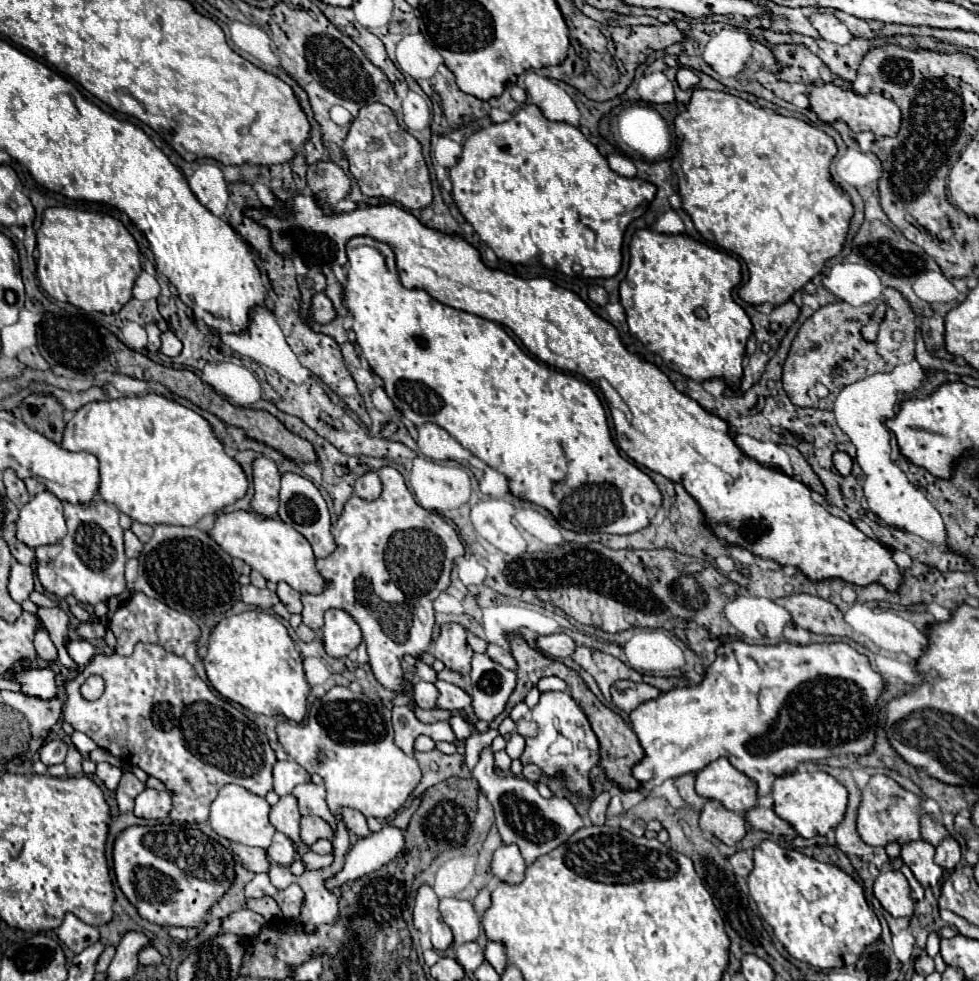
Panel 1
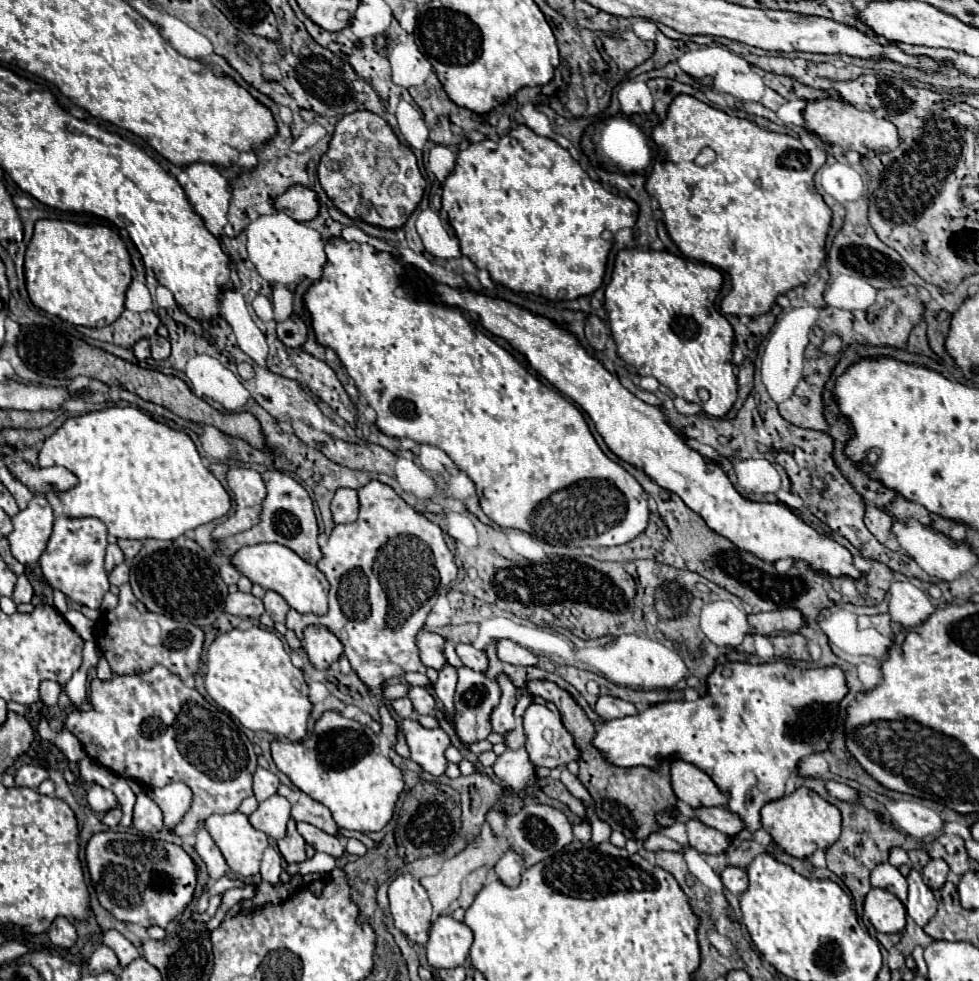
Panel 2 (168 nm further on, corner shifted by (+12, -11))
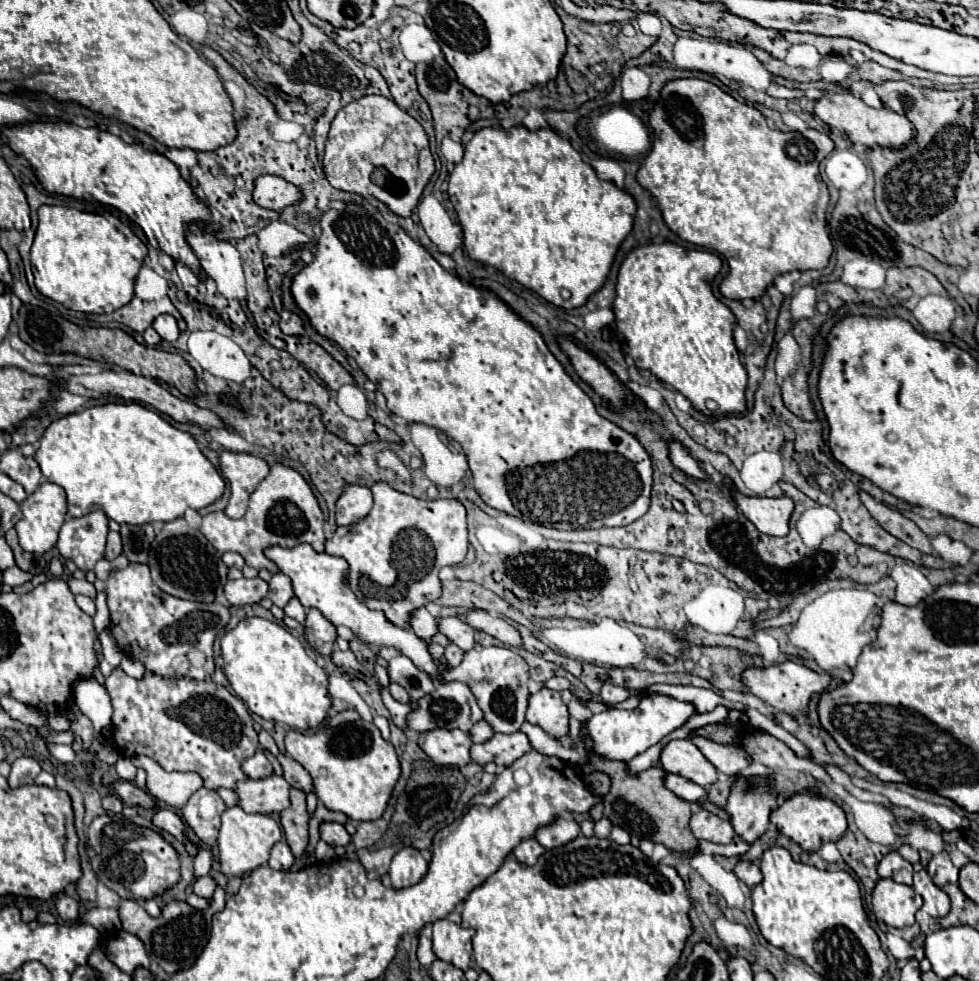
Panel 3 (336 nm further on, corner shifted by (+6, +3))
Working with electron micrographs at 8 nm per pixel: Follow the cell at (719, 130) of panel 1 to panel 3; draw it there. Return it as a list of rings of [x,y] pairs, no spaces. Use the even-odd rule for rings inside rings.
[[[673,79],[667,81],[661,89],[661,95],[653,107],[653,111],[649,113],[649,125],[653,127],[653,147],[649,151],[649,155],[645,157],[643,165],[637,171],[637,183],[647,189],[661,213],[663,213],[663,221],[667,215],[667,227],[679,235],[681,239],[695,243],[699,247],[707,247],[715,253],[719,253],[721,257],[727,259],[729,263],[729,273],[723,279],[723,283],[719,285],[721,295],[729,297],[729,299],[757,299],[765,293],[767,285],[771,285],[775,281],[777,275],[787,273],[787,271],[805,271],[805,269],[823,269],[829,263],[829,257],[833,253],[833,245],[827,233],[827,221],[825,221],[825,211],[829,205],[829,191],[827,185],[823,183],[821,175],[819,175],[819,161],[825,159],[833,149],[833,141],[829,139],[829,135],[819,133],[815,129],[805,129],[805,131],[789,131],[789,133],[781,133],[777,129],[769,129],[765,117],[751,105],[747,103],[739,103],[737,99],[733,99],[729,93],[721,91],[715,83],[711,81],[703,81],[703,79]]]

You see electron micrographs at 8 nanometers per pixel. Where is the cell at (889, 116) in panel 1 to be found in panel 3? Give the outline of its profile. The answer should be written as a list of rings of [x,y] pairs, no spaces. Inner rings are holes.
[[[825,93],[815,101],[815,115],[831,129],[845,133],[853,143],[861,143],[865,147],[903,147],[911,143],[911,137],[915,137],[913,125],[905,115],[899,115],[887,107],[873,109],[851,93]]]

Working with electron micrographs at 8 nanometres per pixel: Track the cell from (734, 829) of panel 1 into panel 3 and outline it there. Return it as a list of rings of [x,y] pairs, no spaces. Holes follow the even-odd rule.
[[[697,811],[693,817],[691,817],[691,833],[701,841],[711,841],[711,843],[729,843],[733,837],[735,837],[735,831],[731,827],[729,821],[717,817],[715,813],[709,813],[709,811]]]

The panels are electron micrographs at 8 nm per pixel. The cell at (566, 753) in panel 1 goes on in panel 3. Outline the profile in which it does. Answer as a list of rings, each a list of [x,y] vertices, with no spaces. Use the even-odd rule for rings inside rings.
[[[543,687],[537,693],[529,695],[527,721],[539,725],[551,737],[561,739],[563,735],[569,733],[567,719],[569,719],[569,711],[567,705],[561,701],[559,691],[551,691]]]

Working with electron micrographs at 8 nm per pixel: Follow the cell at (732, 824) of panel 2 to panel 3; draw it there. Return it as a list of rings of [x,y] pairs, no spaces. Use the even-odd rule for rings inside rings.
[[[665,773],[663,783],[667,785],[669,791],[673,791],[675,795],[679,795],[681,799],[685,799],[685,801],[689,801],[689,803],[697,803],[699,797],[703,795],[703,787],[695,785],[693,781],[689,781],[689,779],[685,779],[685,777],[673,775],[673,773]]]

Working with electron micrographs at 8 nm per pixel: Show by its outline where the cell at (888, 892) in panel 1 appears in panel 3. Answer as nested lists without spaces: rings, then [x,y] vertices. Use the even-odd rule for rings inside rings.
[[[879,879],[873,889],[873,913],[889,927],[907,927],[915,923],[915,913],[921,899],[909,885],[895,883],[893,879]]]

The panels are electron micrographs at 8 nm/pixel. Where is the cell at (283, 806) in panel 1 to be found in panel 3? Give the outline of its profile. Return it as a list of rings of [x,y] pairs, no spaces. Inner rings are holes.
[[[279,775],[265,779],[247,777],[237,781],[237,797],[239,807],[247,813],[277,815],[289,807],[289,783]]]

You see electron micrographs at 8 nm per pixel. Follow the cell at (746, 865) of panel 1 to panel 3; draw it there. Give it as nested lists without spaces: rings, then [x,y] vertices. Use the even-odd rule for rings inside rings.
[[[739,861],[739,863],[735,865],[733,873],[735,873],[747,887],[755,887],[755,885],[761,883],[761,879],[763,879],[759,867],[757,867],[755,863],[751,863],[751,861]]]

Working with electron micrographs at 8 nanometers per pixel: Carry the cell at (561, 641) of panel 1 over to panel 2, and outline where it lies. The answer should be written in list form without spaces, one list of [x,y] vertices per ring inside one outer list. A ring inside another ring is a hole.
[[[509,639],[497,641],[497,655],[501,661],[507,661],[511,665],[537,665],[537,659],[539,659],[529,649],[521,647]]]

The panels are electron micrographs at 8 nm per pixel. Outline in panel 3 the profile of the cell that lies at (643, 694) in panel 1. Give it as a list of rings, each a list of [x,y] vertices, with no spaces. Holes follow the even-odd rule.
[[[603,683],[603,687],[601,687],[601,699],[603,699],[603,703],[609,703],[609,705],[615,705],[615,703],[621,703],[621,701],[625,701],[627,697],[629,697],[629,691],[627,689],[623,689],[623,687],[619,687],[619,685],[611,685],[611,683]]]

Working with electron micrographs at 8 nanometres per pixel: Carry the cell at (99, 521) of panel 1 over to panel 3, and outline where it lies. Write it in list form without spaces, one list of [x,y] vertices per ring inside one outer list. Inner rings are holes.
[[[101,509],[91,511],[81,519],[67,517],[59,531],[57,549],[65,559],[73,559],[79,569],[91,571],[105,555],[107,533],[107,515]]]

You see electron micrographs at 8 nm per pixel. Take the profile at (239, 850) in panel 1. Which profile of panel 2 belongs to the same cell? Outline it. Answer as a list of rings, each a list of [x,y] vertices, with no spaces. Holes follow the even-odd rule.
[[[201,827],[201,829],[197,831],[195,849],[197,849],[199,857],[205,861],[211,879],[221,879],[221,877],[229,875],[229,865],[225,863],[225,857],[221,855],[219,847],[217,847],[217,845],[213,843],[213,839],[209,837],[209,833],[205,831],[205,827]]]

